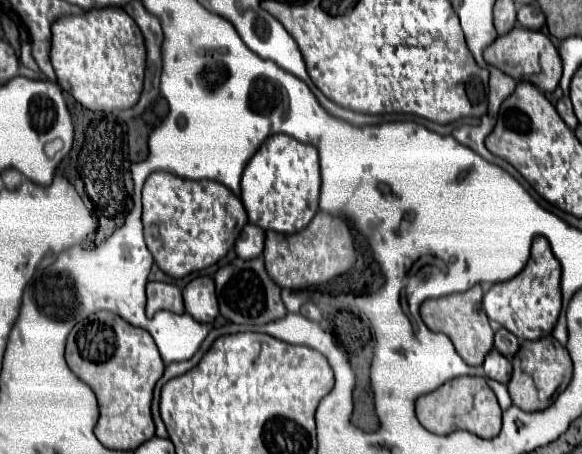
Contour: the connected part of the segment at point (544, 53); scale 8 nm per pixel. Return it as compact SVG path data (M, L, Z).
M515 25L511 33L505 33L497 37L485 51L483 57L489 65L501 69L503 73L511 75L515 81L529 81L541 91L555 91L559 79L561 79L561 59L547 35L541 31L531 31L521 25Z

